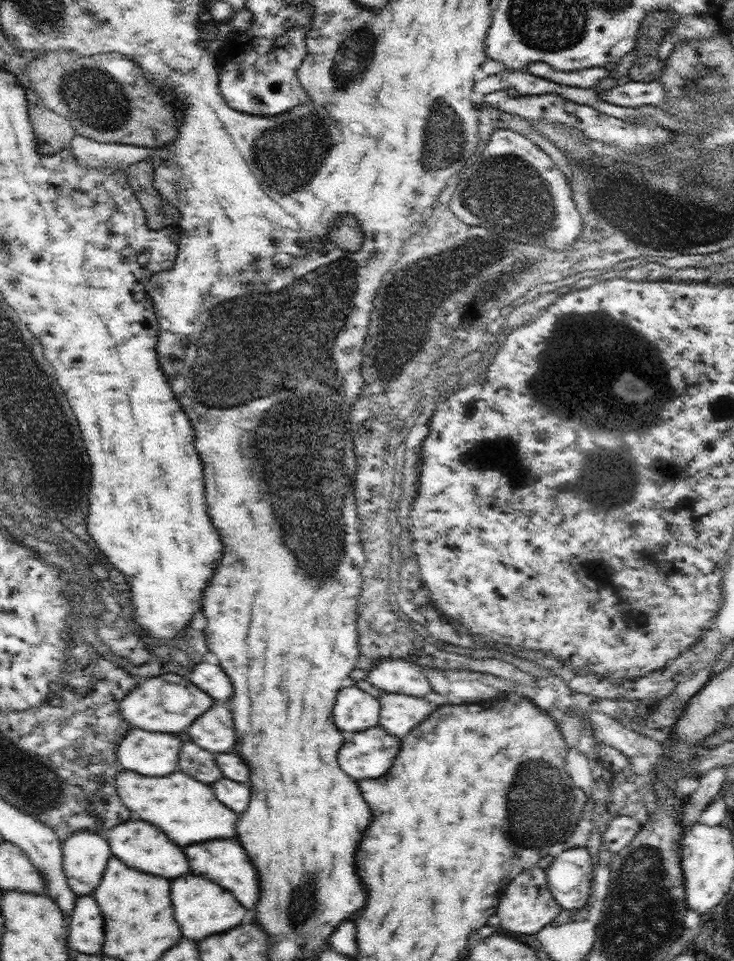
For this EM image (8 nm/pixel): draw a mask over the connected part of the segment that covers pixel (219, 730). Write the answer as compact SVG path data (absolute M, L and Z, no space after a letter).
M214 704L190 726L190 740L208 752L230 752L236 744L232 714L226 704Z

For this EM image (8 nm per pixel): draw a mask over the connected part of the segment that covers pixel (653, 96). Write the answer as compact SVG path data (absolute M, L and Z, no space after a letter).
M657 78L647 83L631 80L622 85L616 84L610 90L603 90L598 86L596 96L610 104L636 108L643 104L661 106L668 93L667 88Z

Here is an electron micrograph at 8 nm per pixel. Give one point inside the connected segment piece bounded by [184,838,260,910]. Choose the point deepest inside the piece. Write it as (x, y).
(225, 862)

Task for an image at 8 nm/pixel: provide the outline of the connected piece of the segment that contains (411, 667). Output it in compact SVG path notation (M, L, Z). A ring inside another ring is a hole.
M386 658L372 666L366 678L380 690L424 697L432 692L431 684L420 664L404 658Z

